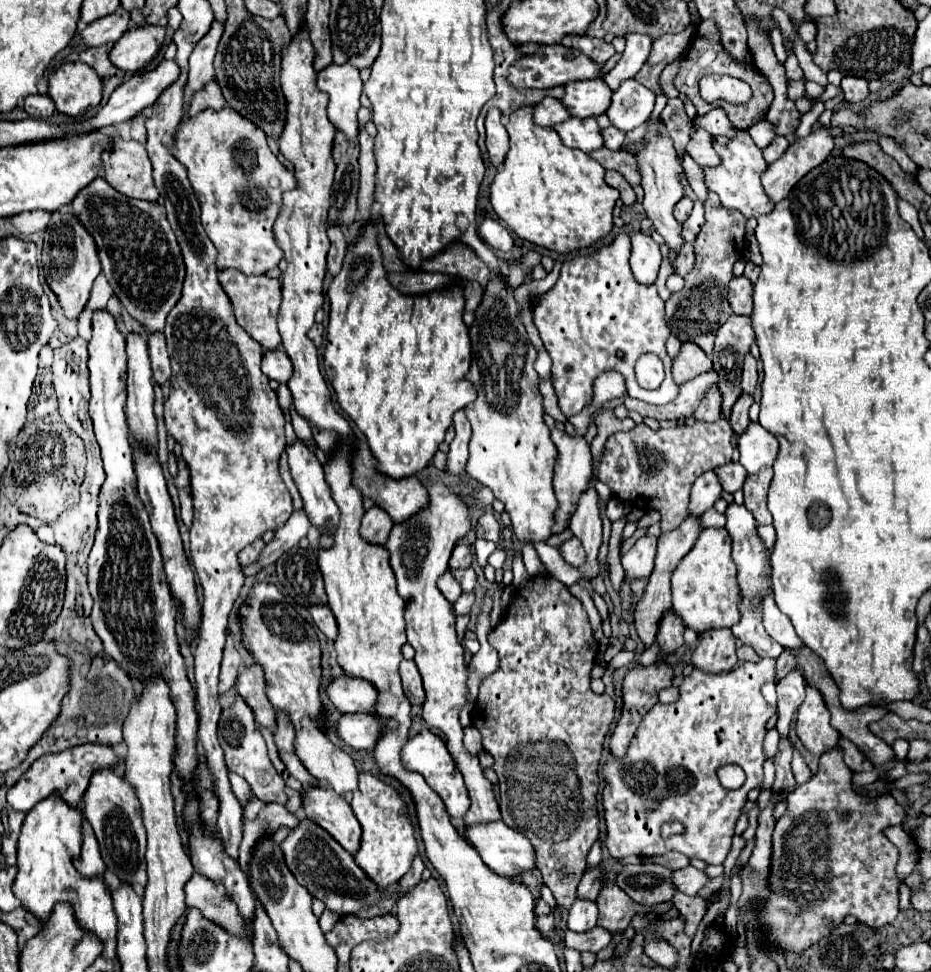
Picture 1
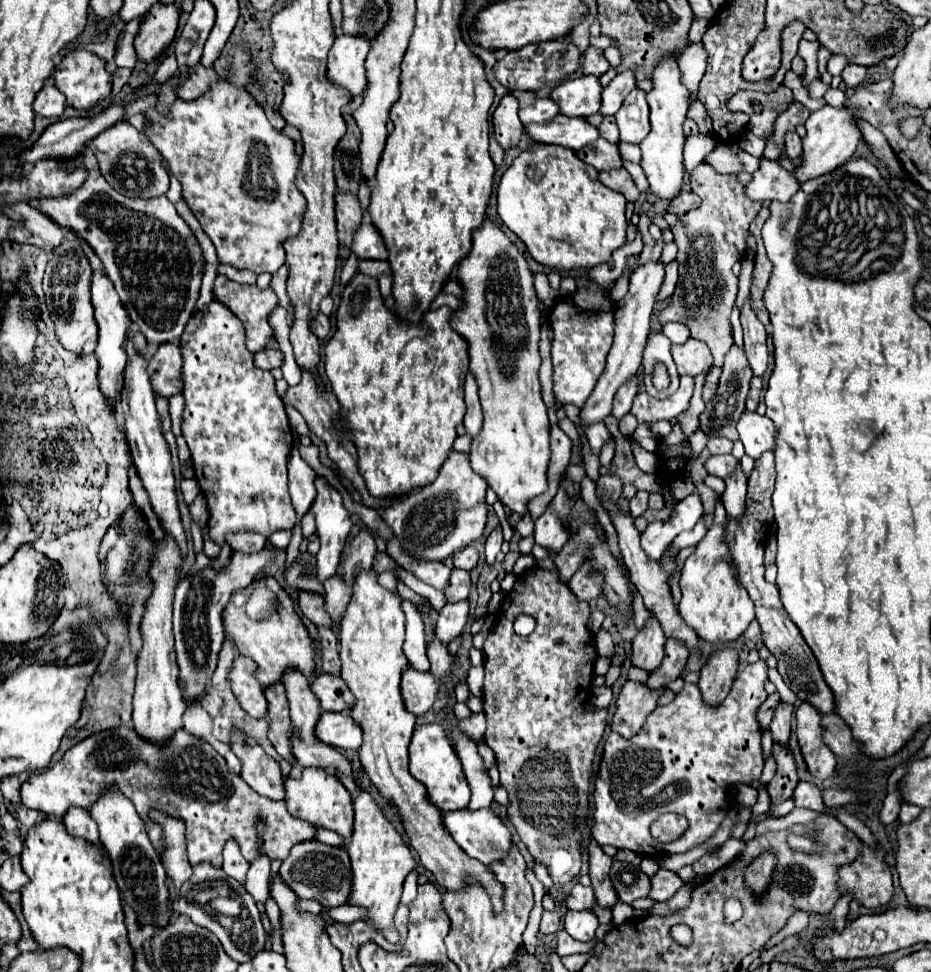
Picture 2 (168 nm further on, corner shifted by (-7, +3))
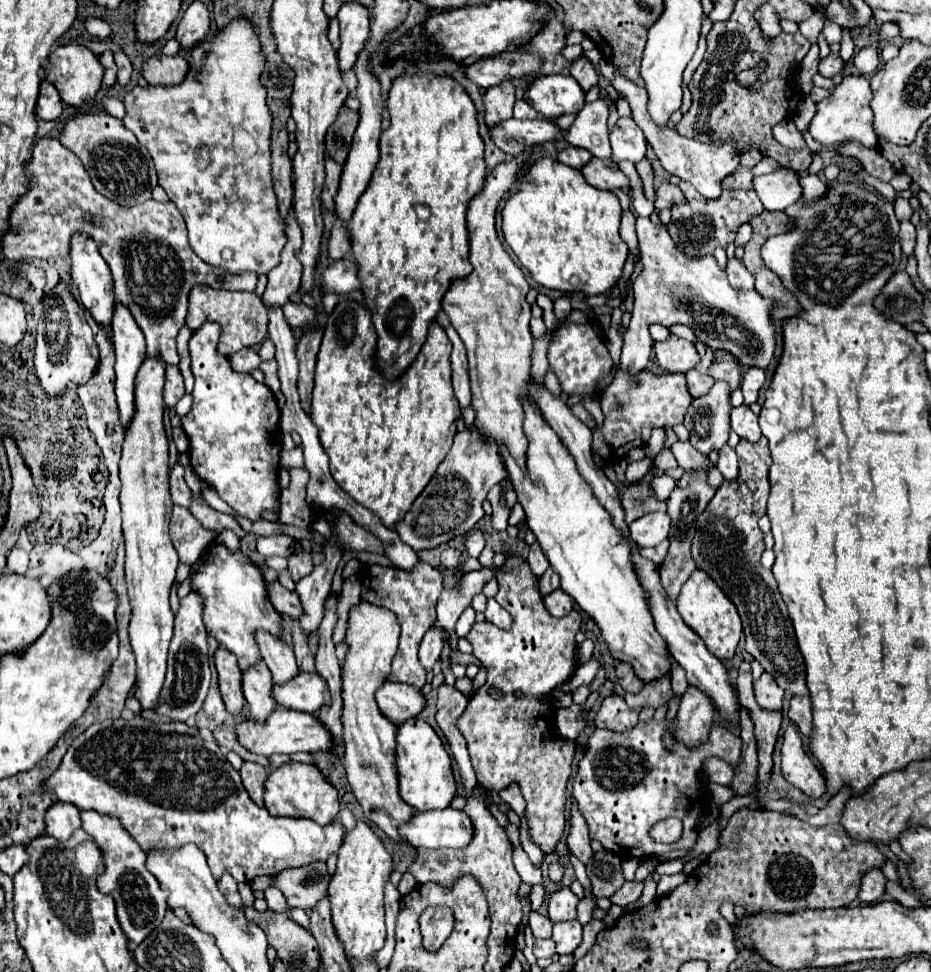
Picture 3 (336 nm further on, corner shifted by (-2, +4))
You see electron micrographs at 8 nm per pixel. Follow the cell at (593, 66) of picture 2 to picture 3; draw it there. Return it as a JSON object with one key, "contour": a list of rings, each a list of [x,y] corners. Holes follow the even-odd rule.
{"contour":[[[579,57],[571,63],[571,69],[569,69],[571,77],[581,85],[583,91],[589,91],[591,87],[595,87],[599,83],[599,75],[595,71],[595,67],[591,65],[589,59],[585,57]]]}

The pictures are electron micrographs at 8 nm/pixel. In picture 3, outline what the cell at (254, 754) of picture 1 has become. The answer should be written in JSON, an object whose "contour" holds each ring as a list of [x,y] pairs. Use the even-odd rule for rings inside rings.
{"contour":[[[243,763],[239,773],[241,773],[243,785],[245,785],[251,801],[257,805],[263,805],[263,783],[267,779],[265,767],[261,767],[257,763]]]}

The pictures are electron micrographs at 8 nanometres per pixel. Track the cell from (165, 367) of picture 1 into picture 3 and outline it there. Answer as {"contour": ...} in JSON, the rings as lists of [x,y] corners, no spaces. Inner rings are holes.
{"contour":[[[167,365],[167,377],[165,377],[165,391],[163,391],[163,397],[165,397],[165,405],[169,409],[173,409],[177,405],[177,401],[185,395],[185,385],[183,385],[183,377],[181,377],[181,371],[179,367],[169,367]]]}

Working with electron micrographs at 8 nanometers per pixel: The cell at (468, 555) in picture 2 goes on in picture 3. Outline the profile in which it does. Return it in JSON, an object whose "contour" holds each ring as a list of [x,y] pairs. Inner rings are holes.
{"contour":[[[445,549],[443,553],[441,553],[441,565],[445,565],[445,567],[449,567],[449,569],[455,569],[455,567],[459,567],[459,563],[461,563],[461,553],[457,551],[457,549]]]}

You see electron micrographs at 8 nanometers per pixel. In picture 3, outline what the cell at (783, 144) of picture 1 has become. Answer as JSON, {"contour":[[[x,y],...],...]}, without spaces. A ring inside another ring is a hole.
{"contour":[[[785,119],[785,121],[777,123],[773,127],[773,135],[781,145],[785,145],[789,149],[803,149],[805,147],[805,139],[797,131],[797,127],[795,127],[795,123],[791,119]]]}

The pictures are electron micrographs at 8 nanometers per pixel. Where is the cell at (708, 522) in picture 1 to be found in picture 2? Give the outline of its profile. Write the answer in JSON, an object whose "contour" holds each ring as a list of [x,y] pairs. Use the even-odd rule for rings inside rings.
{"contour":[[[700,518],[698,524],[696,524],[692,530],[686,530],[686,532],[678,534],[678,536],[674,538],[674,542],[670,544],[670,548],[672,548],[674,552],[678,552],[678,550],[682,550],[682,548],[686,548],[686,546],[696,546],[696,544],[704,538],[704,534],[706,534],[706,524],[704,524],[704,518]]]}

